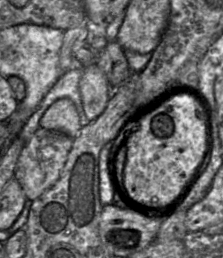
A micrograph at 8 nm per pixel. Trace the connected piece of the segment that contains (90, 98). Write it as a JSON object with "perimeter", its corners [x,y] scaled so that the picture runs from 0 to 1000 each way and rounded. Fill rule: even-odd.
{"perimeter":[[[417,244],[372,260],[354,353],[377,438],[413,473],[466,434],[507,345],[466,279]]]}

